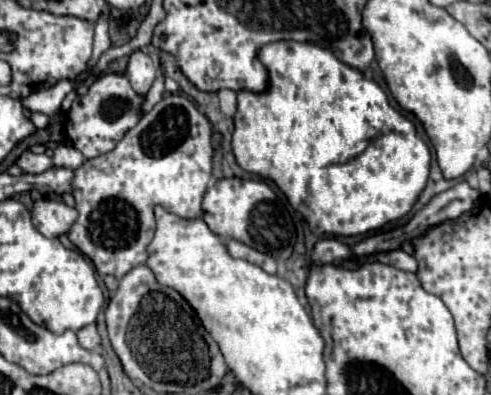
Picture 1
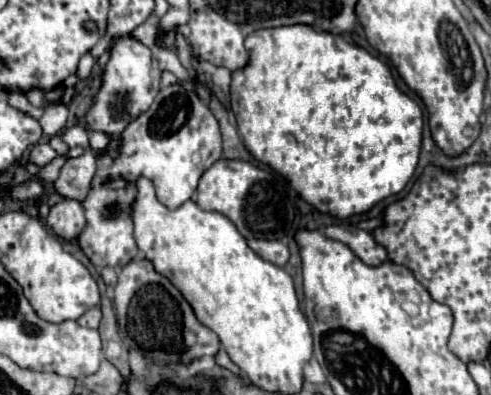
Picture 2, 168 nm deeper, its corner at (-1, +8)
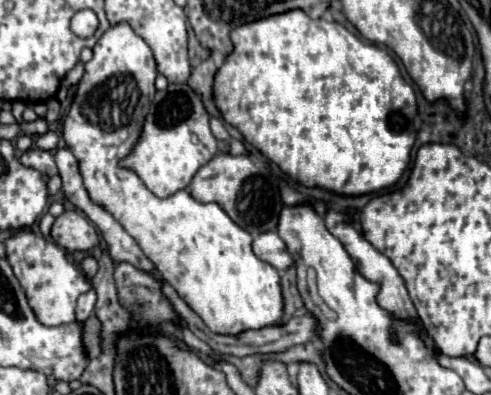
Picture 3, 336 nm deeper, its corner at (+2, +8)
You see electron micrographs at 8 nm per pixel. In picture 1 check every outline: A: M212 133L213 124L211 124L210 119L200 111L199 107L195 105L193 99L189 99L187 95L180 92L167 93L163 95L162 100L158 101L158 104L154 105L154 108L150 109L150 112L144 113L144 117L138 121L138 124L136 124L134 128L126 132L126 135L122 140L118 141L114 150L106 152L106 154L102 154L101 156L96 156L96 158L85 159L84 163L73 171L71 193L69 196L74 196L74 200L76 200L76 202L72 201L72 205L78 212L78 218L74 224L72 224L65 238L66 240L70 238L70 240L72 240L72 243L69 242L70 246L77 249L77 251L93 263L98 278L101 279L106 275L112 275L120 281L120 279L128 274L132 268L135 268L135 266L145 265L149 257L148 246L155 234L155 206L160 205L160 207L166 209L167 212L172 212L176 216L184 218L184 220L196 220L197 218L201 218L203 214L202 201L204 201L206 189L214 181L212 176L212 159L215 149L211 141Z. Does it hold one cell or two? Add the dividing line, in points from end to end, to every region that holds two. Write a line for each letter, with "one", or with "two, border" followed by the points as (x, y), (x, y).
A: one

